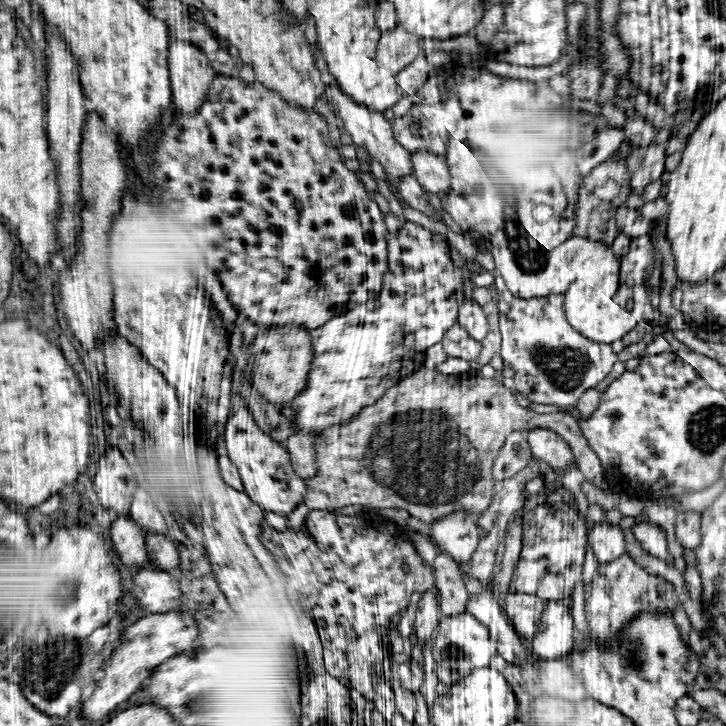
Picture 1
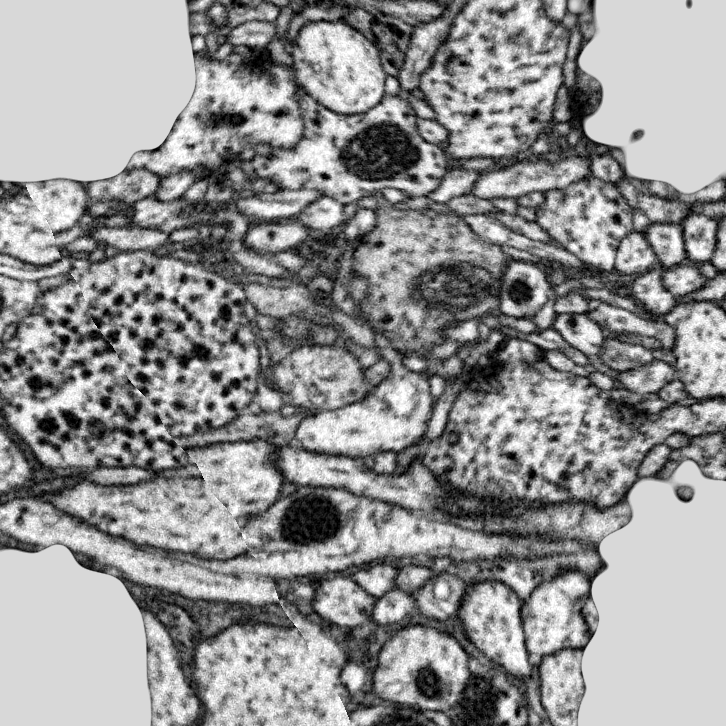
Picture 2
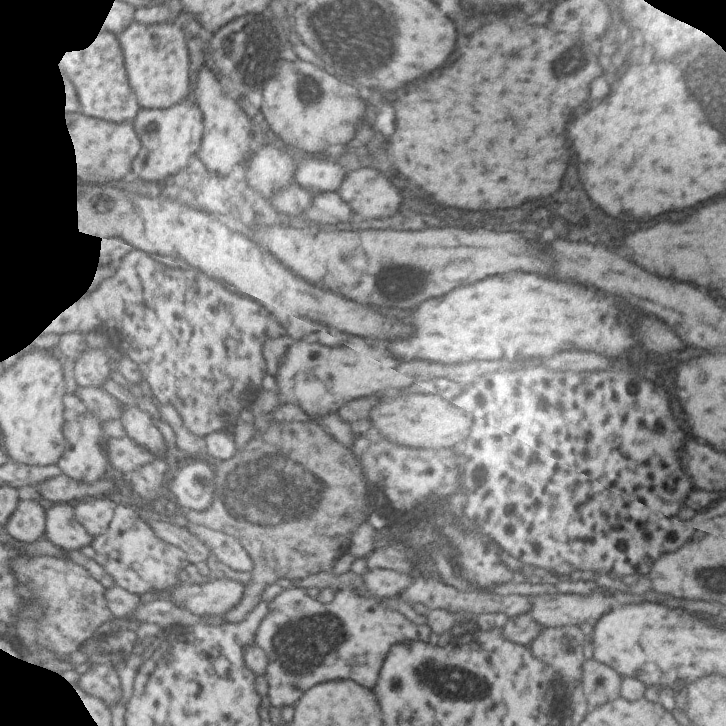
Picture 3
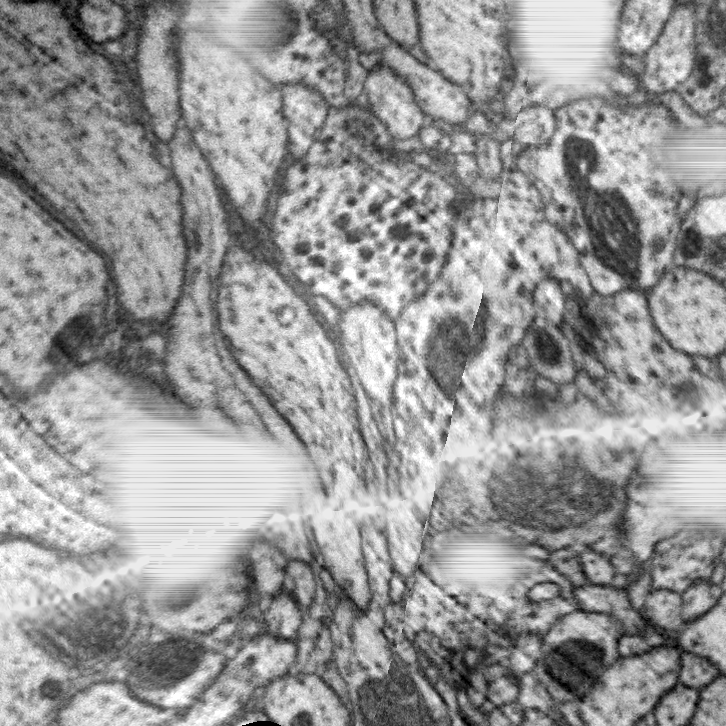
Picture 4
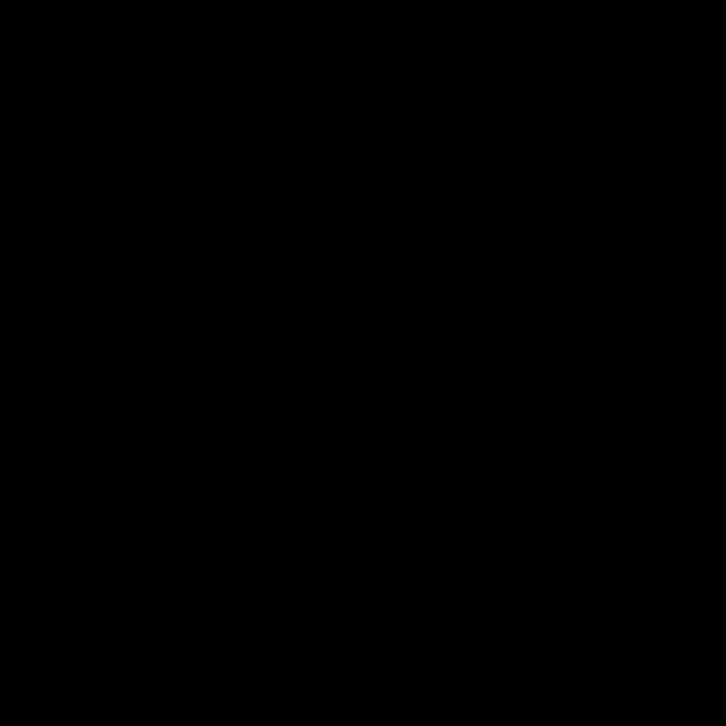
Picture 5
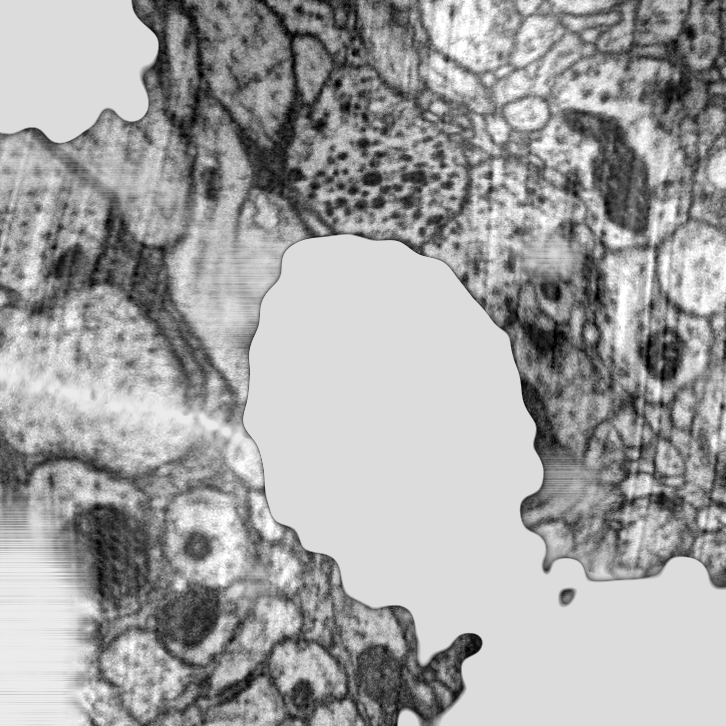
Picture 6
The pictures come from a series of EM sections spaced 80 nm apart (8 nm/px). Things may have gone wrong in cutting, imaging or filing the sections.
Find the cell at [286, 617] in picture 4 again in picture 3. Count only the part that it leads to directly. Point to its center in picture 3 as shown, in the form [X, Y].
[267, 170]

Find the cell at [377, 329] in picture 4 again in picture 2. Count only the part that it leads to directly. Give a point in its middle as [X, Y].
[321, 378]

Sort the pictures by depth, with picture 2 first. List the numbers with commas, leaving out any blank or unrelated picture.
2, 3, 1, 6, 4

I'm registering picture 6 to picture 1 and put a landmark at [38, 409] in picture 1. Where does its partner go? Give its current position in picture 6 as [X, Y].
[118, 381]

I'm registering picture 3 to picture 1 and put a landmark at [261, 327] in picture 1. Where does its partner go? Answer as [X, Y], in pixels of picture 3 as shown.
[459, 397]

